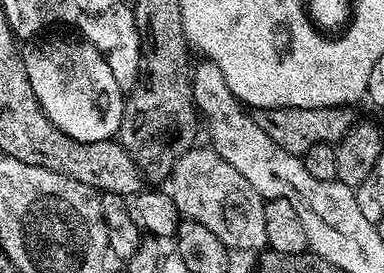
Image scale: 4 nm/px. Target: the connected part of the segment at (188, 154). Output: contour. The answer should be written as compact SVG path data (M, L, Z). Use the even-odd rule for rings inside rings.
M212 148L204 149L186 150L173 166L171 196L178 212L188 221L203 224L203 228L215 232L215 236L219 236L230 251L264 251L269 244L263 217L266 199L261 198L259 192L243 180L243 176L239 176L227 160L220 158Z

